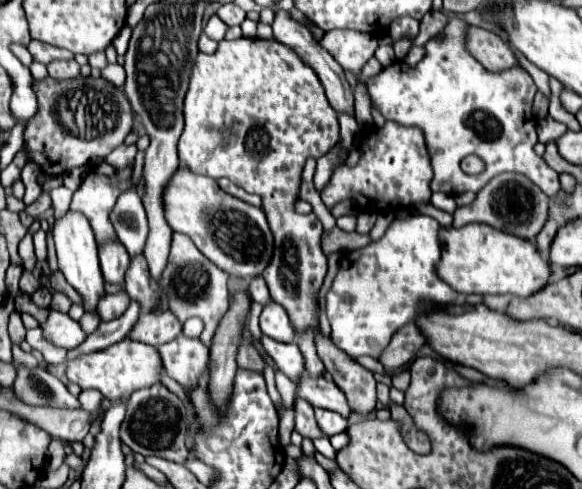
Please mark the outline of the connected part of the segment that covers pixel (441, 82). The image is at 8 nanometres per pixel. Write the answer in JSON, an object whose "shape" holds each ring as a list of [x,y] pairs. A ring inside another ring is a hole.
{"shape":[[[448,16],[448,22],[440,36],[432,36],[424,44],[424,58],[410,68],[402,60],[394,62],[388,68],[382,68],[380,74],[366,80],[372,104],[380,110],[380,114],[386,120],[398,122],[402,126],[418,126],[424,132],[426,146],[432,158],[434,168],[434,180],[432,180],[432,192],[444,192],[444,194],[462,194],[466,190],[478,192],[486,182],[502,172],[520,172],[528,176],[534,184],[538,184],[548,196],[558,194],[560,180],[558,174],[534,152],[536,144],[536,126],[532,116],[532,100],[538,92],[534,80],[530,74],[516,66],[510,70],[504,70],[500,74],[492,74],[484,70],[484,66],[466,50],[465,36],[468,24],[460,16]],[[468,154],[476,154],[486,162],[486,170],[478,176],[468,176],[460,170],[462,158]]]}

